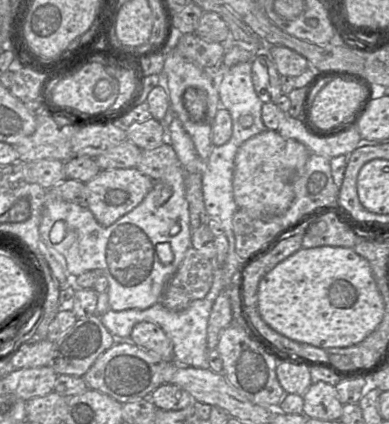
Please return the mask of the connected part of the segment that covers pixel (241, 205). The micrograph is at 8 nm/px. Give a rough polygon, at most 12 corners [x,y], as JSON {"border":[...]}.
{"border":[[265,130],[234,161],[238,209],[284,214],[310,154]]}

